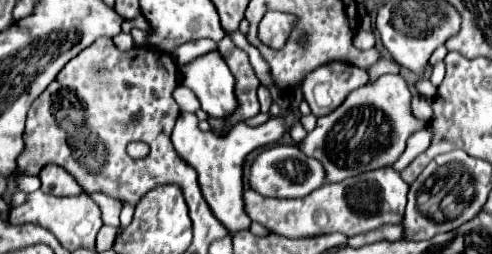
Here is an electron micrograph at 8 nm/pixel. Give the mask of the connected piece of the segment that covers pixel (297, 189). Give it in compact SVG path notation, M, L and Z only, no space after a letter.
M275 144L261 152L257 160L251 164L249 184L255 192L261 196L275 196L275 198L305 198L315 188L321 188L321 184L327 184L325 168L319 160L305 156L299 146L285 146Z

